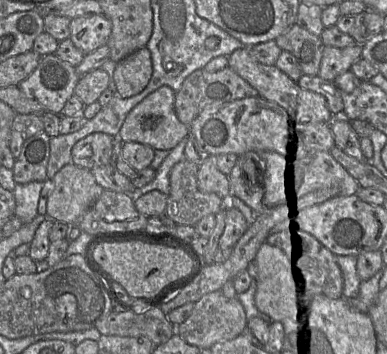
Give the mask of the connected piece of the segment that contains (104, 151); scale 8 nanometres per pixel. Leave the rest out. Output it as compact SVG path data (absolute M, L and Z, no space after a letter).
M96 132L79 140L72 148L72 164L86 169L110 165L114 146L111 135Z

